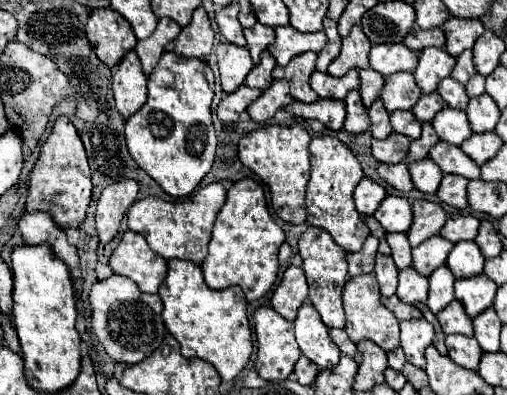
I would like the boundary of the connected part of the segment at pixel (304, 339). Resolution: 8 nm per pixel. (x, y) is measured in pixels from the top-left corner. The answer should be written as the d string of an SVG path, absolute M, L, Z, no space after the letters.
M305 302L295 318L295 338L301 352L321 370L337 366L341 352L329 338L329 328L323 324L319 312L311 302Z

